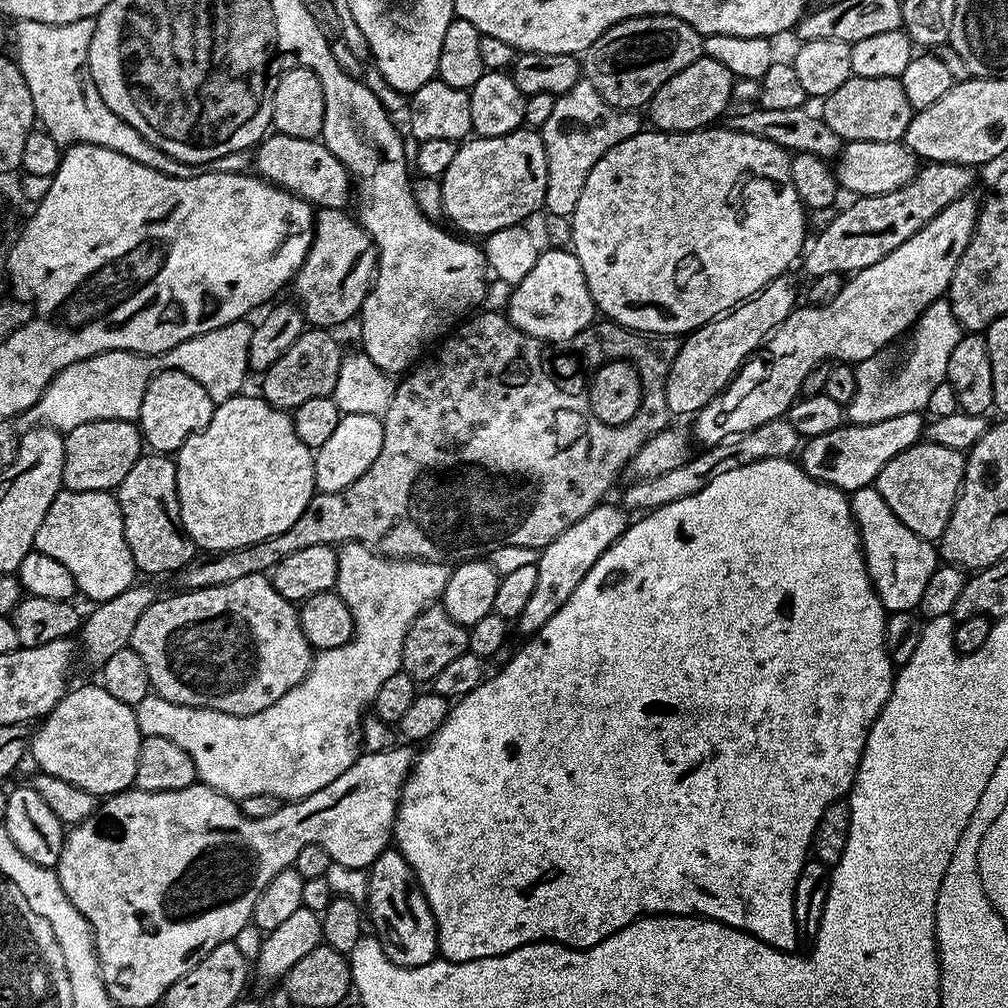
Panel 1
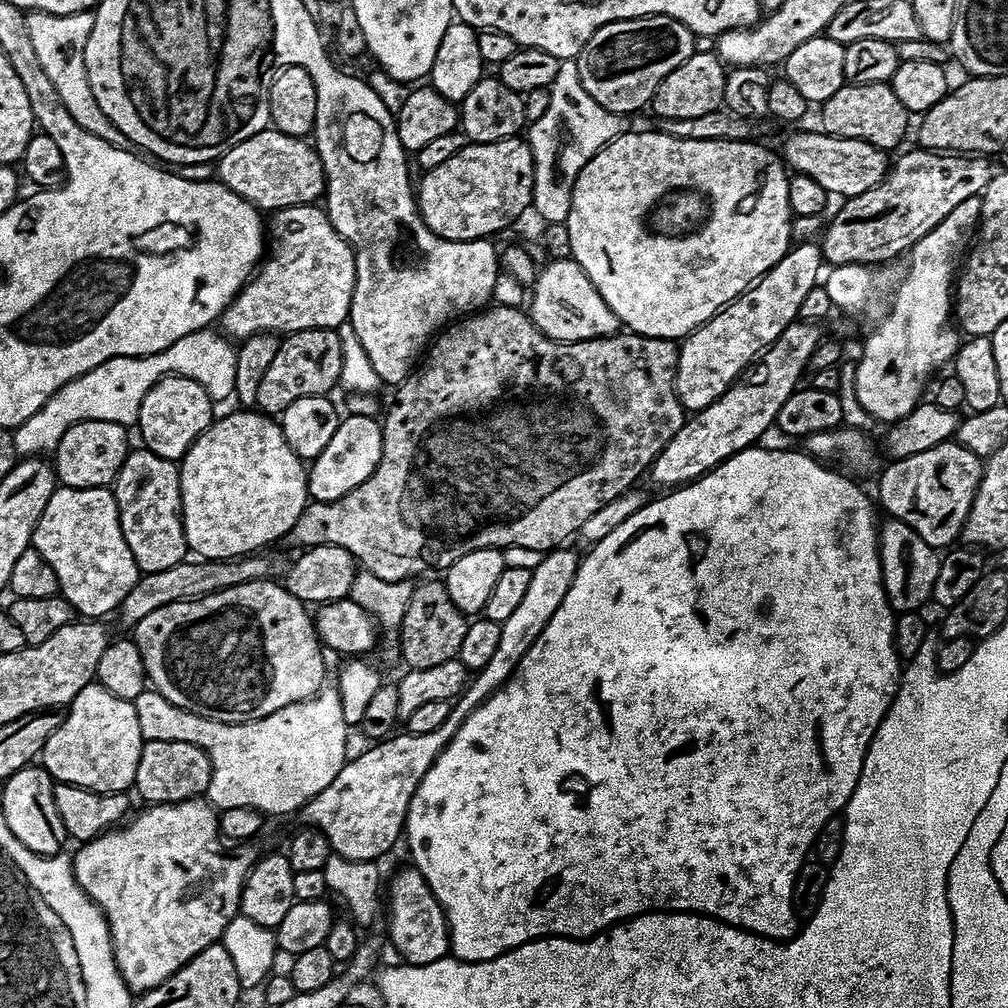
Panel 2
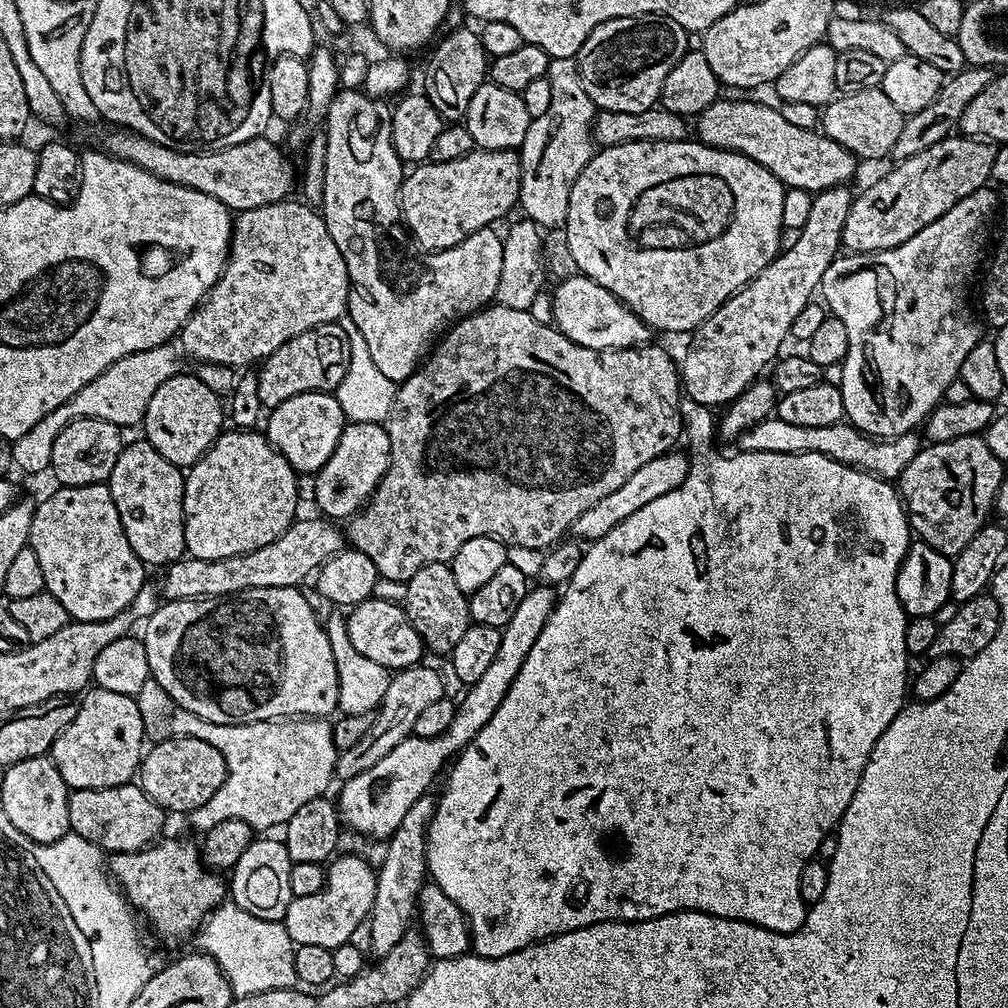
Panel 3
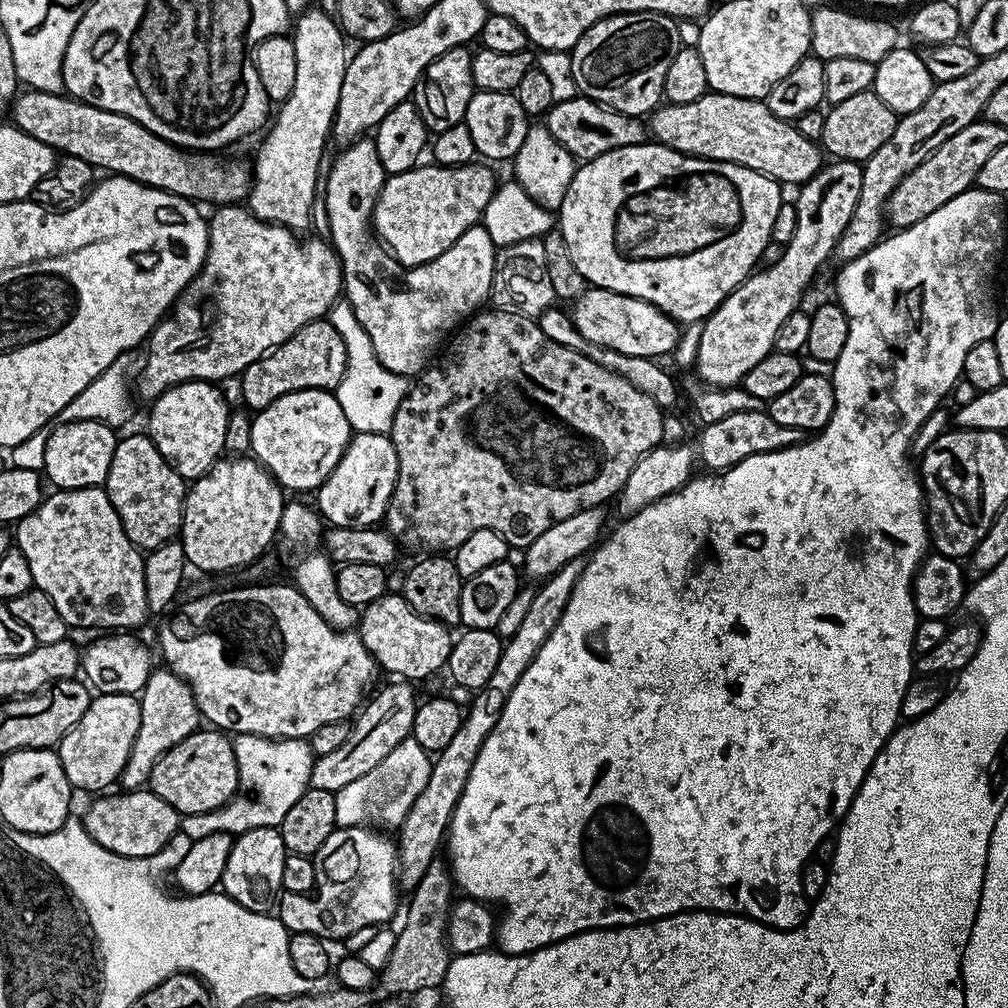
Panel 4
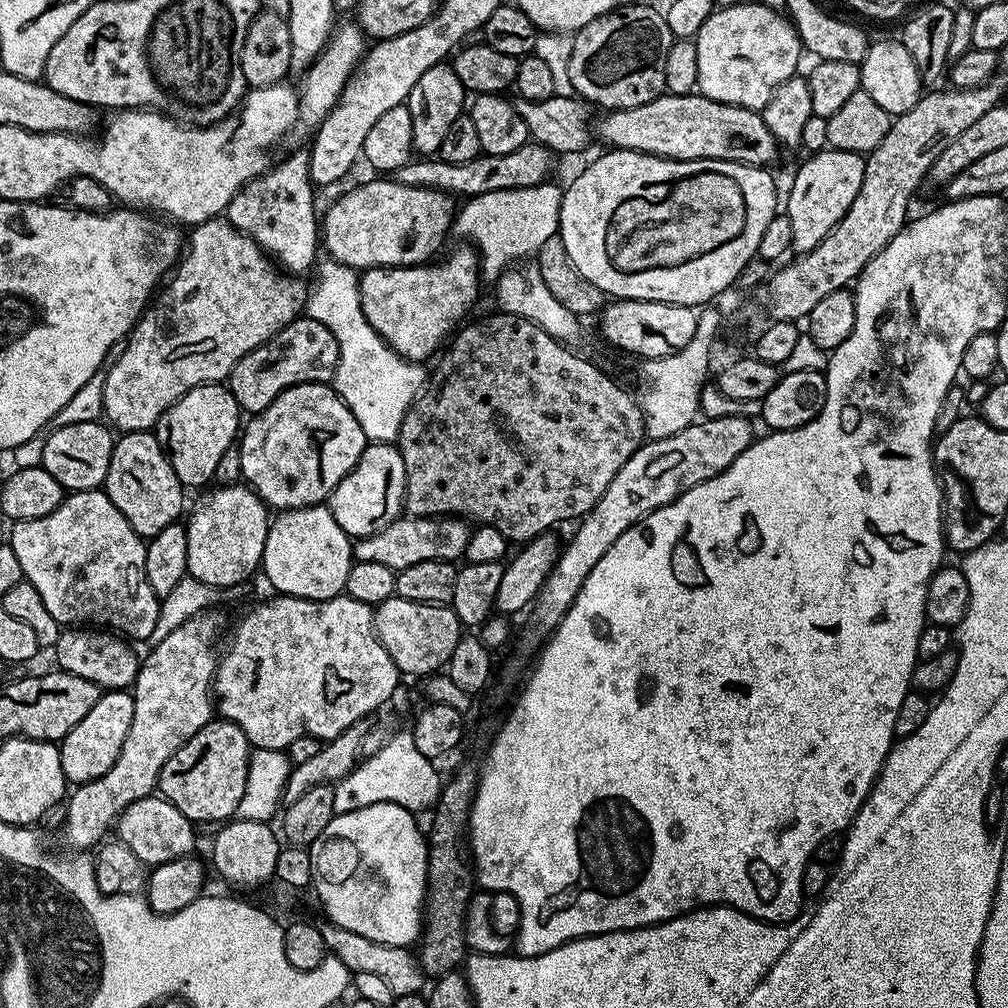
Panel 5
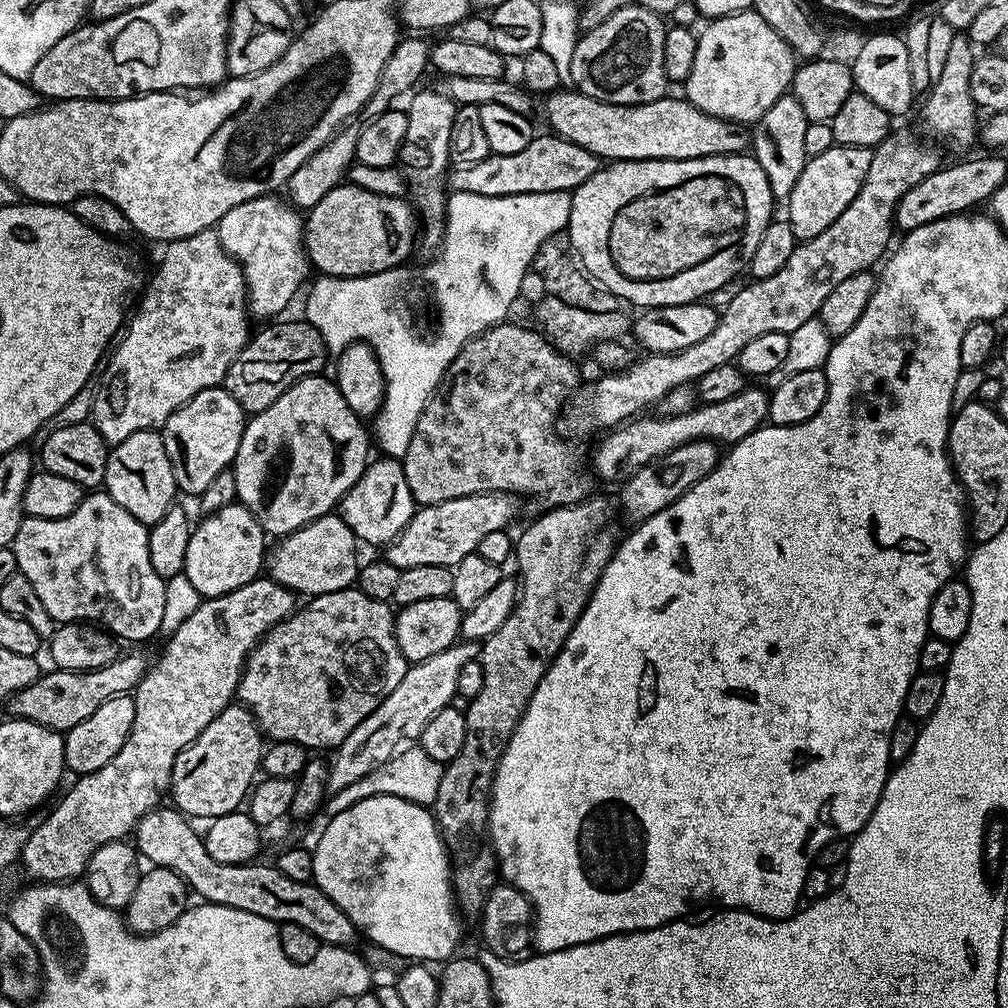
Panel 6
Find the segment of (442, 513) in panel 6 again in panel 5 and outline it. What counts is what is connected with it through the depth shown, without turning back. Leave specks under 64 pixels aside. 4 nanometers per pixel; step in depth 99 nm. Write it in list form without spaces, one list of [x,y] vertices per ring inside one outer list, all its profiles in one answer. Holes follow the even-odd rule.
[[[404,514],[399,520],[390,522],[390,526],[378,530],[378,534],[359,537],[353,543],[352,554],[356,560],[378,562],[382,566],[390,566],[393,572],[398,573],[406,566],[414,566],[418,562],[459,561],[464,556],[469,535],[469,521],[463,518]]]

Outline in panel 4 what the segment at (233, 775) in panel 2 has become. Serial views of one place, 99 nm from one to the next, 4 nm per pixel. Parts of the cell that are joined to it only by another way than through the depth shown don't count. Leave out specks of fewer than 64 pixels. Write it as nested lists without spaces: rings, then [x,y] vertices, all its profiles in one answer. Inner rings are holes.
[[[254,734],[237,735],[232,740],[232,749],[238,762],[239,791],[242,794],[233,796],[221,808],[193,816],[181,815],[180,832],[188,835],[189,841],[207,838],[209,834],[239,834],[259,828],[279,828],[290,806],[294,806],[294,802],[298,802],[298,798],[302,798],[304,791],[310,787],[314,757],[307,739],[271,740]]]

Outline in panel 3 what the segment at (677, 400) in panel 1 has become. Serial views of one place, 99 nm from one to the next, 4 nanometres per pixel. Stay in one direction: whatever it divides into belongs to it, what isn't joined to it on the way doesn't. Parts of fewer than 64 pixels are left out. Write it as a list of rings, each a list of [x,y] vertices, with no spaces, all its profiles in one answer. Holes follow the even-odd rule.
[[[837,186],[815,193],[810,206],[810,218],[806,226],[795,233],[796,241],[789,248],[787,245],[775,260],[769,262],[766,270],[759,272],[749,284],[733,294],[709,320],[705,320],[695,329],[691,337],[692,349],[685,354],[684,364],[682,360],[682,388],[688,398],[704,405],[727,406],[754,383],[763,373],[760,371],[764,367],[767,369],[781,355],[780,347],[783,346],[784,339],[789,339],[794,318],[798,318],[802,306],[809,304],[817,295],[822,274],[826,274],[826,270],[841,251],[840,235],[844,229],[846,214],[850,214],[850,206],[854,199],[854,192],[850,189],[848,186]]]

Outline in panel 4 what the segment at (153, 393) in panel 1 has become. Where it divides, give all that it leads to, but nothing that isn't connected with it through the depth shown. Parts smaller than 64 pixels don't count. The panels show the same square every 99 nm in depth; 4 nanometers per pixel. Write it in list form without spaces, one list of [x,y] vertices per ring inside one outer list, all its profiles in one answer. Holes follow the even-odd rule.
[[[207,380],[182,382],[167,388],[150,404],[152,413],[148,416],[147,435],[168,459],[168,465],[176,469],[186,482],[206,475],[224,452],[230,405],[216,388],[219,387]]]

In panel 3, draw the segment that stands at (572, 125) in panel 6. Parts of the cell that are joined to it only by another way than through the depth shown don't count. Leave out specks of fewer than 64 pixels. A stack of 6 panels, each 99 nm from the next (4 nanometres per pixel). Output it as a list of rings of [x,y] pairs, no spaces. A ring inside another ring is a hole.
[[[716,100],[695,117],[695,139],[711,148],[737,152],[770,170],[774,178],[789,188],[801,188],[813,194],[828,188],[844,186],[856,172],[857,157],[838,146],[823,131],[799,128],[782,118],[779,107],[759,104],[756,100]]]

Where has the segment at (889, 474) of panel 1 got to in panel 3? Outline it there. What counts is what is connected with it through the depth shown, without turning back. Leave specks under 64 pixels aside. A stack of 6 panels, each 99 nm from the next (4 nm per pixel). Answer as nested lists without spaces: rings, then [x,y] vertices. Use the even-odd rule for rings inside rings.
[[[983,435],[954,438],[954,442],[938,442],[921,447],[910,464],[902,470],[898,481],[900,500],[908,515],[909,529],[924,543],[943,556],[953,558],[970,542],[993,515],[996,495],[1002,478],[1006,475],[1005,461],[999,460],[986,446]]]

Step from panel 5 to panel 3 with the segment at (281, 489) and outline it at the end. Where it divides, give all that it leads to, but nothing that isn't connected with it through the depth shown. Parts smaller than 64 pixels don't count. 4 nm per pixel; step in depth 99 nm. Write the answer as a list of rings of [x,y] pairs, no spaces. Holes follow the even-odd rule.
[[[307,392],[306,394],[298,394],[294,398],[286,398],[286,402],[282,402],[267,413],[266,424],[267,420],[268,441],[278,449],[282,458],[286,458],[286,462],[290,462],[290,466],[297,474],[304,474],[304,472],[315,474],[320,471],[322,466],[326,466],[330,454],[334,454],[334,446],[338,446],[338,438],[346,423],[342,406],[331,392]]]

